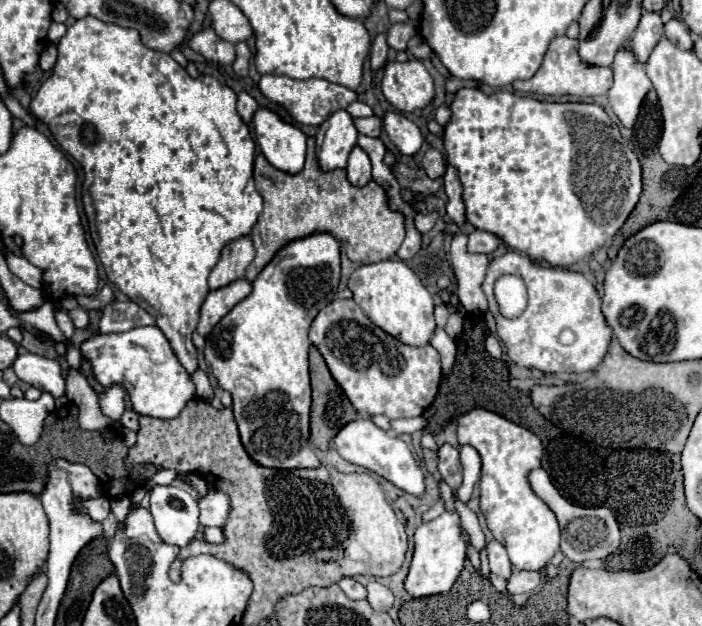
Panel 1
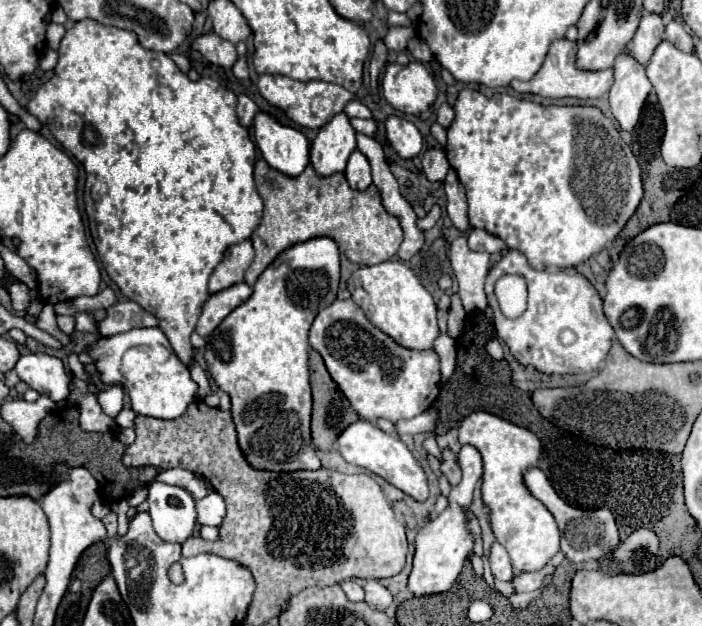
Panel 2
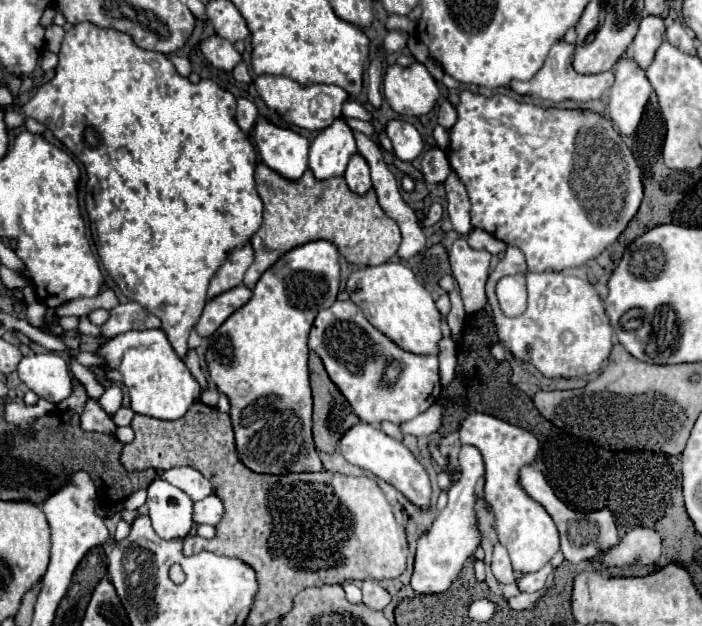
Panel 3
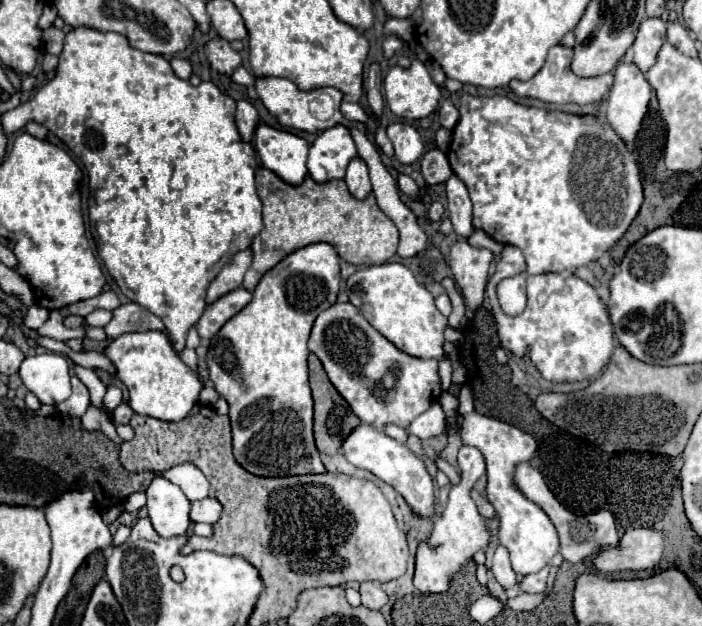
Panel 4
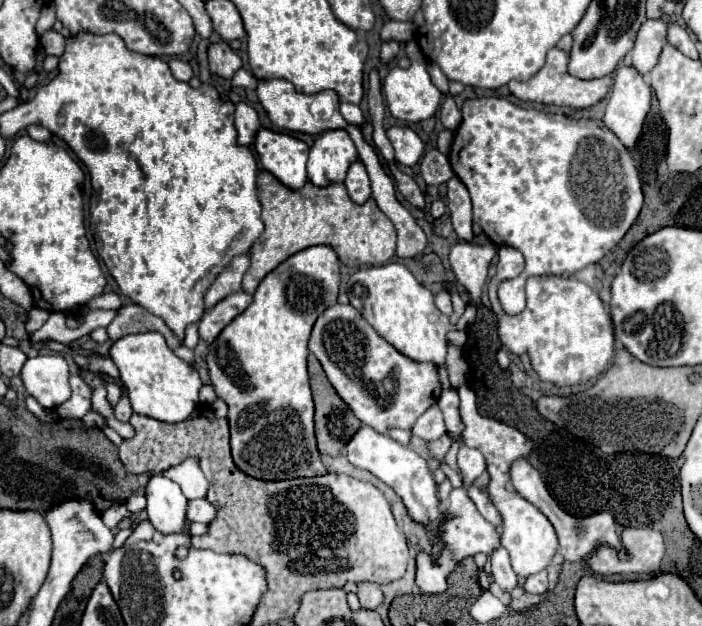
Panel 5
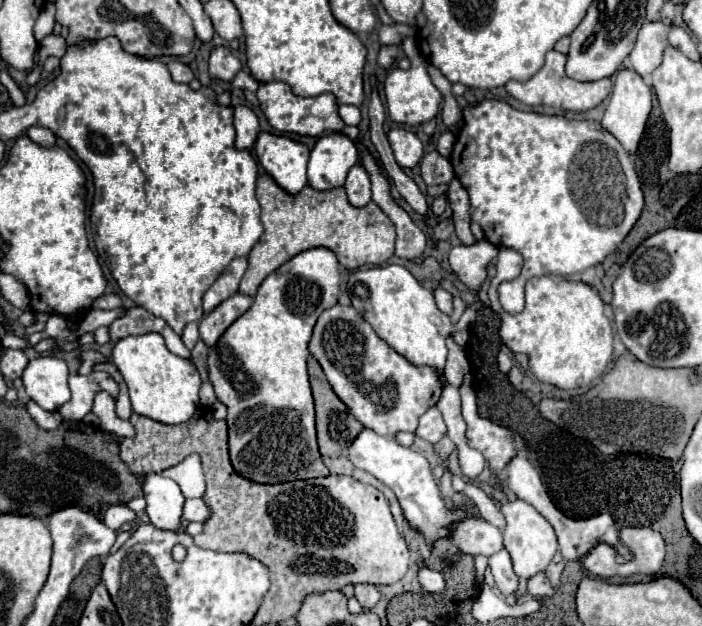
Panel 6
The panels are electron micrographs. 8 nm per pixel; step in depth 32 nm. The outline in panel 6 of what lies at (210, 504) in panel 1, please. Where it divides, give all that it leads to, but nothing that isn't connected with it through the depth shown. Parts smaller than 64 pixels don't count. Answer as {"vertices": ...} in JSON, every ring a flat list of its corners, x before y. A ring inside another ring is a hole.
{"vertices":[[186,498,184,500,184,508,182,508,182,518,184,520,188,520,188,522,192,522,192,520,204,522,208,516,210,516,208,506,200,498]]}

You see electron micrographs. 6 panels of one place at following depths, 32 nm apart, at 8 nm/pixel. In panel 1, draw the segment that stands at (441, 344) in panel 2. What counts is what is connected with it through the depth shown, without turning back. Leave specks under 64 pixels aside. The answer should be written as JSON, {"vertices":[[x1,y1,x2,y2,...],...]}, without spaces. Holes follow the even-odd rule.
{"vertices":[[436,328,436,334,432,338,432,346,438,350,438,354,442,358,442,374,448,376,452,372,454,358,456,358,456,344,454,344,454,340,442,328]]}

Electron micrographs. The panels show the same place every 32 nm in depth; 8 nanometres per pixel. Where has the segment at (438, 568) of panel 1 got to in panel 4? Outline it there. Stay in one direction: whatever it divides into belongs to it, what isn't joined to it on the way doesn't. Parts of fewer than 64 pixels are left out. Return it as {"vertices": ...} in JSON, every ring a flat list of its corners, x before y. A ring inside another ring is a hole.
{"vertices":[[462,446,458,452,458,468,460,468,460,476,462,482,458,486,452,486,450,490,450,498,448,498,448,506,444,508,444,512,436,518,430,540,422,542,418,546,418,554,416,554,416,574,414,574,414,586,420,592,446,592,450,578,460,570,460,566,472,558,476,552,486,552,492,534,490,528,486,526,484,518,480,516,474,500,470,498,470,490,474,486,474,482,486,472,486,464,484,464,484,456,480,450,470,448,470,446]]}

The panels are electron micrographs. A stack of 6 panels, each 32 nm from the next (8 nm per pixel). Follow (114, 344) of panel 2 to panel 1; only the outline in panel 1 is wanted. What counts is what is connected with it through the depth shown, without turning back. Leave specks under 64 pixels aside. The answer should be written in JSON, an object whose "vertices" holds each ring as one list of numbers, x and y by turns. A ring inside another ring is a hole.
{"vertices":[[158,326,132,328,120,334,96,334,82,344,82,354,90,360,96,380,105,388,119,384,126,388,134,412,152,418,176,418,188,400,196,398,190,374,178,362,166,336]]}

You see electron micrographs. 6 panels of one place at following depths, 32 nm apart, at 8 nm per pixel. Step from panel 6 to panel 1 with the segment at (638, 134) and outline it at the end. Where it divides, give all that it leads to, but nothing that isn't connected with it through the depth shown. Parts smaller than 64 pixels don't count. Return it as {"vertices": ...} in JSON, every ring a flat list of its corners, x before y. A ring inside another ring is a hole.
{"vertices":[[624,48,616,54,612,70,614,84,608,92,610,108,622,126,632,128,638,120,638,112,646,94,652,90,652,82,644,72,644,64,640,64,632,52]]}

